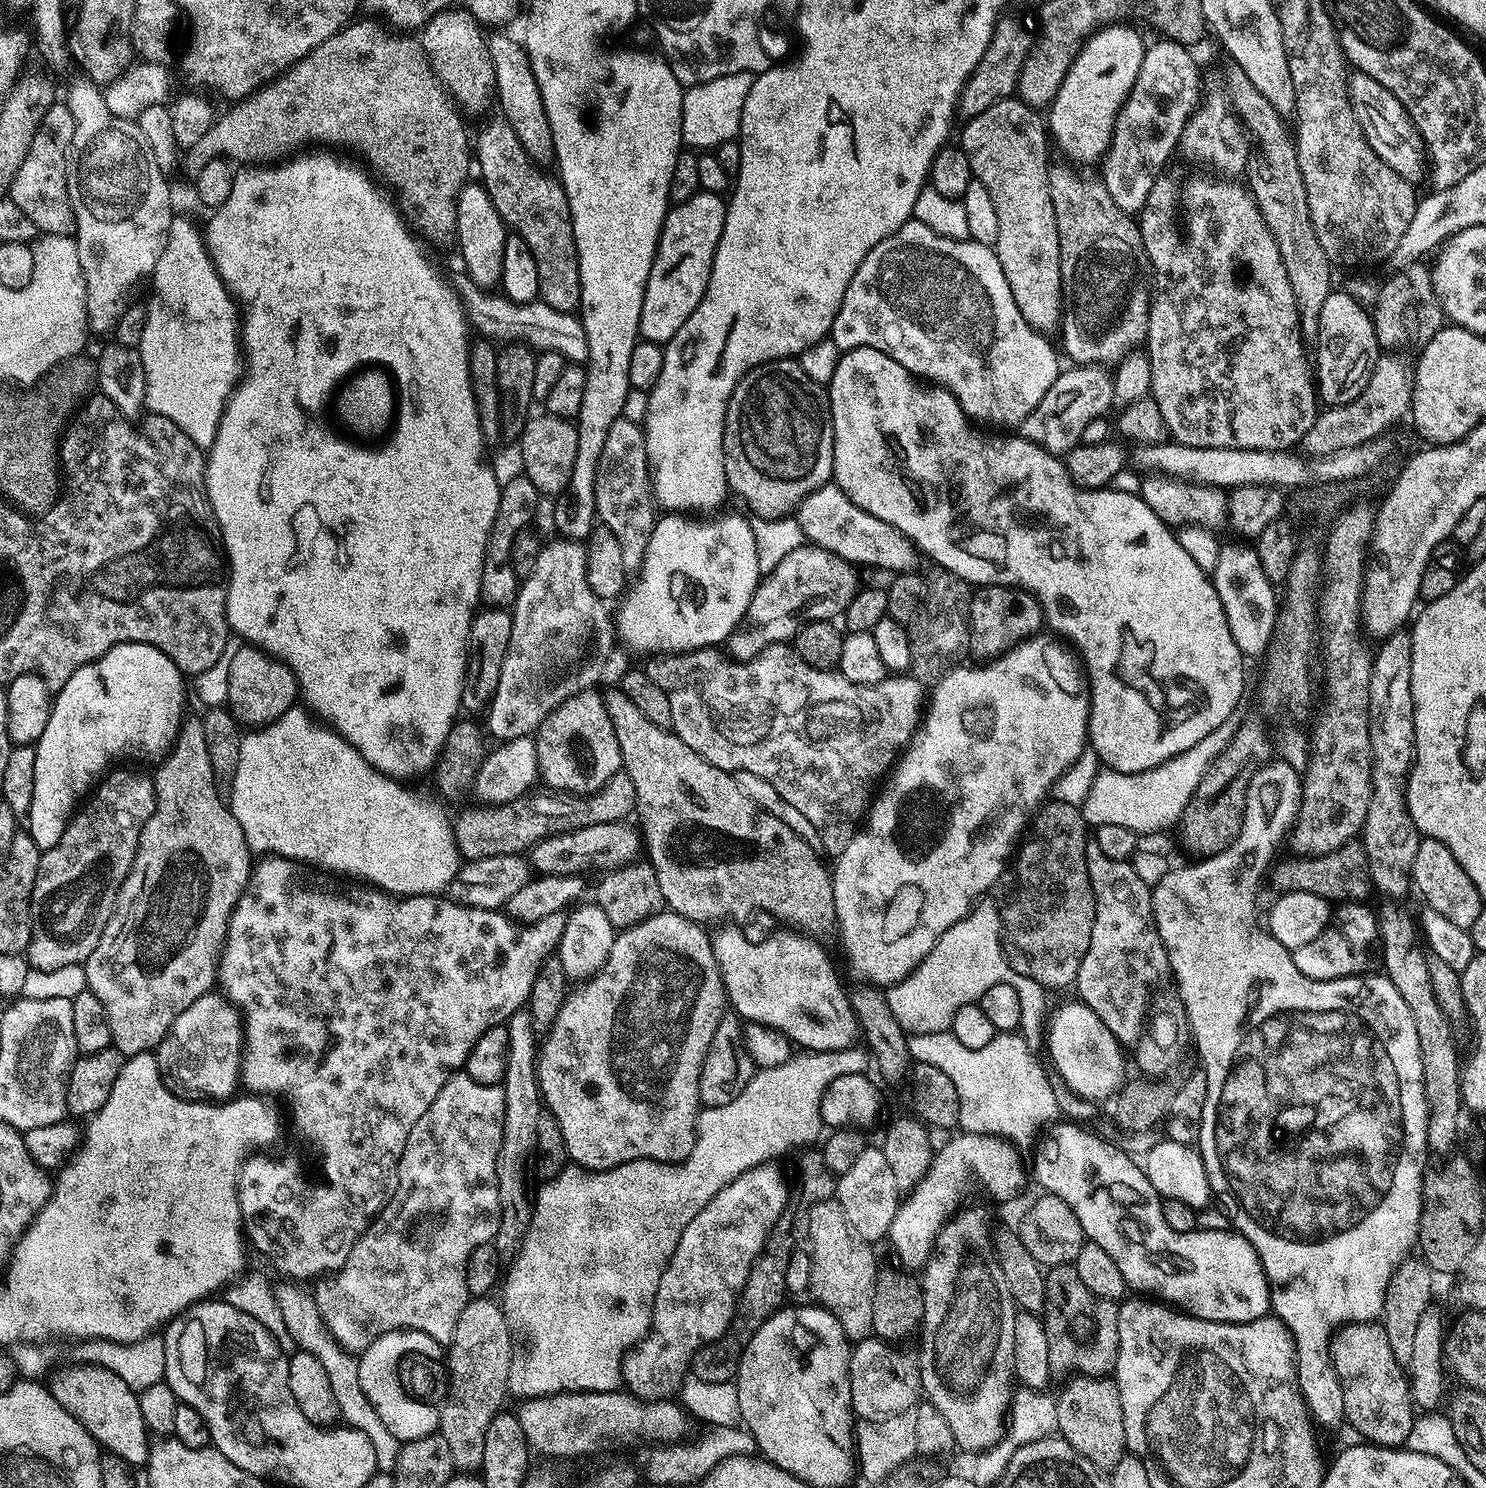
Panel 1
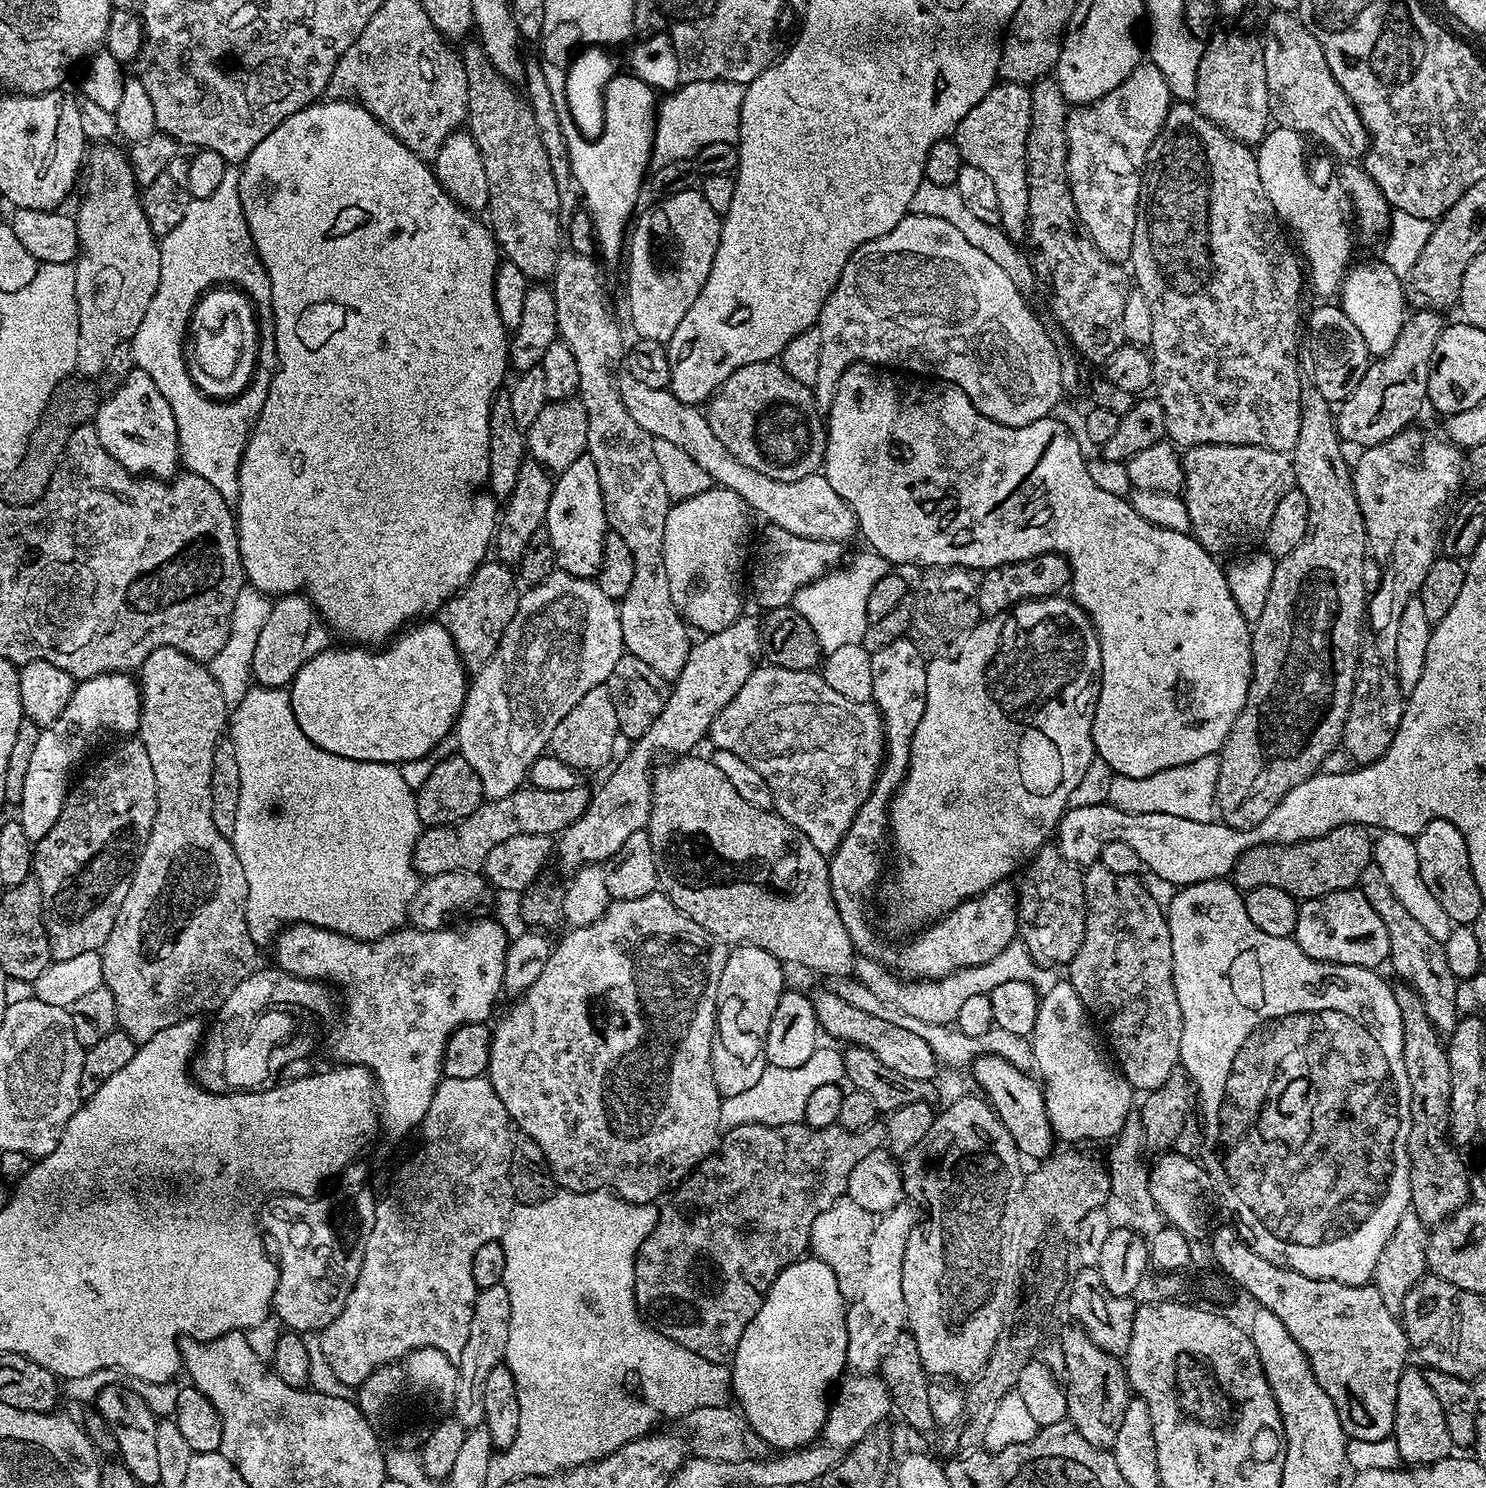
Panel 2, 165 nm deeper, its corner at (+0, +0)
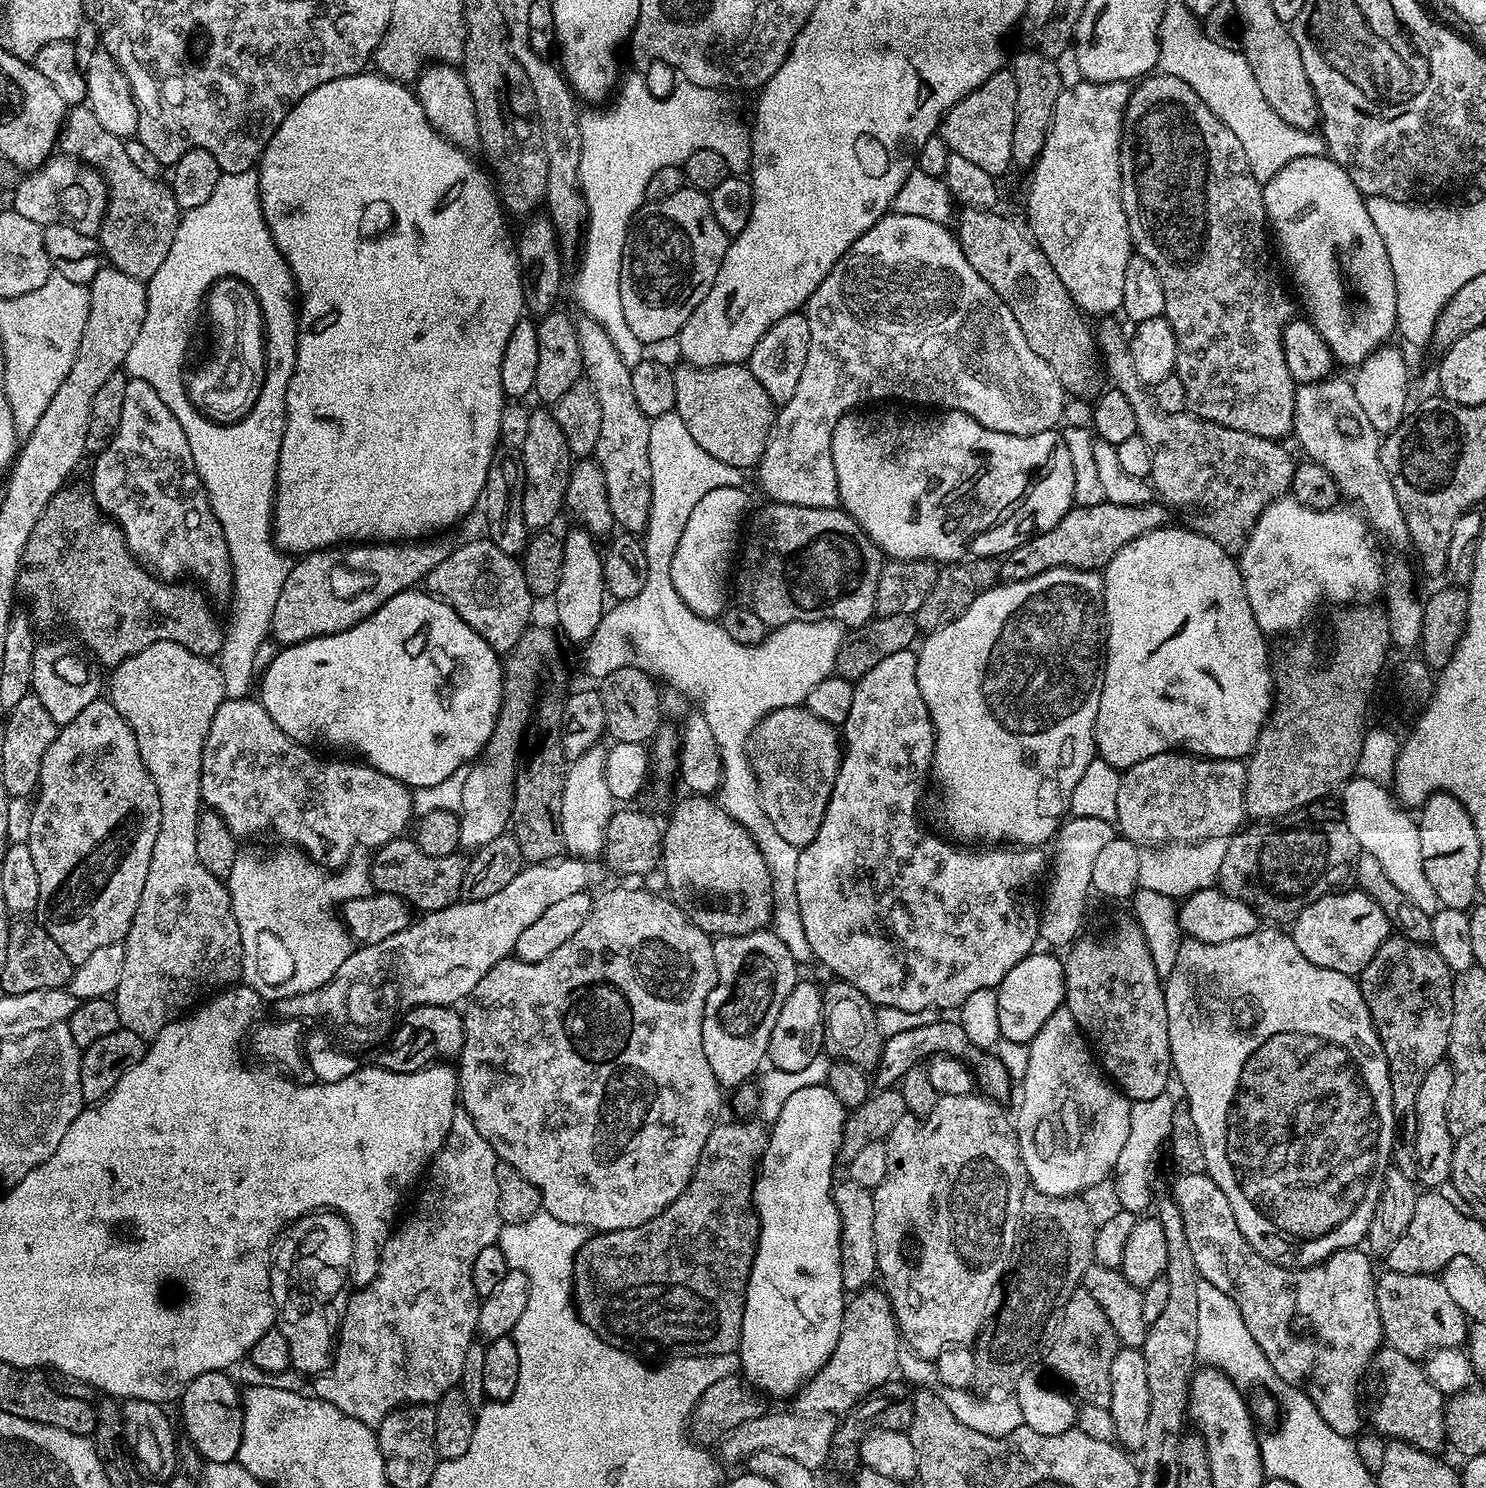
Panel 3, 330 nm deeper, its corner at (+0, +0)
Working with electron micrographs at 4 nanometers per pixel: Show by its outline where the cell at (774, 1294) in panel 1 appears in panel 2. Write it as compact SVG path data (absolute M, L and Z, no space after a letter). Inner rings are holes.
M803 1122L783 1124L782 1126L743 1124L727 1129L723 1133L716 1151L708 1155L685 1180L680 1181L678 1187L671 1193L672 1201L665 1208L659 1209L654 1230L646 1238L646 1242L642 1242L640 1252L636 1256L637 1305L646 1313L647 1319L651 1321L657 1332L669 1336L674 1342L686 1346L686 1350L690 1350L710 1362L728 1364L738 1350L738 1342L742 1342L742 1334L746 1334L746 1326L750 1326L750 1322L758 1314L764 1296L778 1278L778 1274L782 1274L782 1270L786 1270L786 1266L801 1259L809 1251L814 1222L847 1193L850 1170L854 1170L854 1166L858 1166L858 1162L862 1162L862 1158L866 1158L866 1154L874 1154L874 1150L884 1148L885 1144L884 1124L880 1122L866 1126L866 1130L857 1132L847 1132L839 1126L809 1128ZM692 1252L697 1252L702 1259L708 1260L708 1268L712 1271L712 1284L706 1285L705 1288L699 1288L698 1285L692 1284L692 1272L688 1269L692 1264Z

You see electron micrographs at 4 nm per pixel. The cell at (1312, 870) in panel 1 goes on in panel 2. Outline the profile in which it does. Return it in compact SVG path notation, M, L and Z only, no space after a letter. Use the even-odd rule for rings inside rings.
M1343 824L1330 830L1330 834L1322 834L1313 840L1303 840L1300 844L1259 844L1240 855L1230 873L1231 883L1244 894L1258 886L1278 886L1278 890L1286 890L1286 894L1295 896L1300 902L1357 887L1362 878L1362 870L1366 870L1366 866L1374 860L1374 840L1368 835L1370 832L1367 827Z

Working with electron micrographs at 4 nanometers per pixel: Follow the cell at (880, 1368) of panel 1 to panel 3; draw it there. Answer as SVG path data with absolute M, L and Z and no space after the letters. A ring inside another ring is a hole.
M770 1410L758 1418L750 1418L750 1422L742 1422L742 1426L734 1426L723 1440L719 1441L719 1459L725 1465L747 1461L758 1450L774 1450L778 1454L786 1454L786 1458L794 1458L794 1462L802 1462L802 1466L813 1470L829 1463L832 1454L832 1439L836 1433L837 1417L832 1414L814 1416L795 1410L776 1412Z

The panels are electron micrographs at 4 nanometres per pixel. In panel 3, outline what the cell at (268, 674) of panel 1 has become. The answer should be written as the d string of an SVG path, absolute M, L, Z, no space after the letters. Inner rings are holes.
M436 534L431 538L413 538L407 542L364 542L349 543L347 546L337 546L335 548L323 548L317 552L310 552L301 555L295 561L290 570L290 574L286 574L286 582L282 586L282 594L278 594L278 603L274 606L274 618L272 619L271 639L275 640L281 646L290 644L301 644L315 636L329 636L330 634L338 634L342 630L346 630L350 626L354 626L358 622L362 622L370 614L374 614L383 604L390 602L390 598L394 598L398 594L415 589L417 585L423 582L430 574L430 570L434 570L434 566L439 566L441 562L446 562L446 558L451 554L454 547L453 541L447 540L447 535Z

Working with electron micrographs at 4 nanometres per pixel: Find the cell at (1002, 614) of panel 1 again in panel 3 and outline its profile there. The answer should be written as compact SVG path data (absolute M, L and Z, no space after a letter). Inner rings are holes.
M1153 502L1142 506L1114 506L1110 503L1102 503L1098 506L1073 506L1067 514L1054 526L1045 532L1037 532L1026 542L1014 546L1009 552L1005 552L1000 564L999 579L1004 582L1022 582L1026 578L1034 578L1046 570L1055 568L1077 568L1083 572L1102 570L1114 558L1114 554L1134 538L1142 538L1150 530L1169 527L1169 509L1163 503Z

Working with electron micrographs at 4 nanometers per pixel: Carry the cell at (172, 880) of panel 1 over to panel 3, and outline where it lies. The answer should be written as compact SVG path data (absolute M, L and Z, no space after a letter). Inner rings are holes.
M172 640L146 646L146 650L117 664L111 669L110 676L112 681L106 684L107 699L111 700L118 714L126 718L130 730L134 730L134 738L138 738L138 754L142 754L150 778L154 778L160 799L160 829L154 841L154 854L150 854L150 874L146 874L146 886L142 886L138 910L122 941L122 974L114 993L120 1027L134 1030L138 1038L148 1042L205 998L235 985L244 972L242 938L232 913L227 883L210 874L210 870L198 862L198 852L194 850L196 824L202 815L200 771L204 739L210 734L210 722L214 722L214 714L226 697L219 663L194 654Z

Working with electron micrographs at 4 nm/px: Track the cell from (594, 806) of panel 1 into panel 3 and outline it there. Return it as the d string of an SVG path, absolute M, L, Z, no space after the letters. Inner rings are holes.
M401 838L375 849L373 856L376 857L370 860L370 875L375 891L394 894L413 909L420 908L421 913L442 910L460 900L466 867L465 857L460 857L460 854L430 857L419 849L415 839Z

